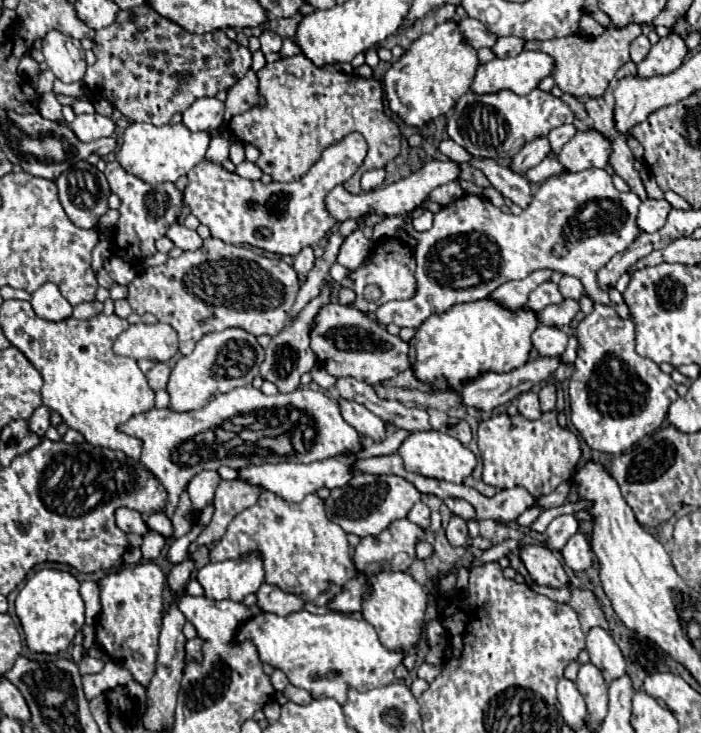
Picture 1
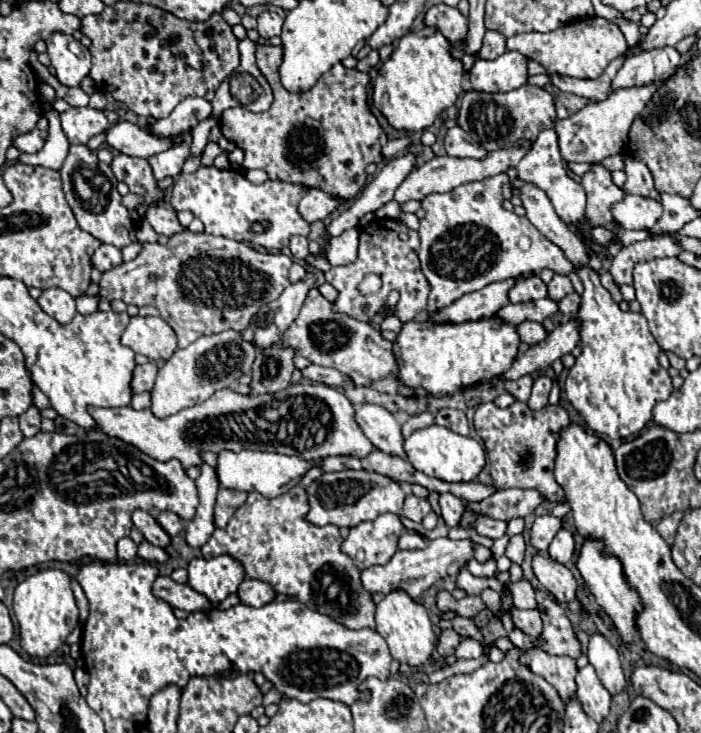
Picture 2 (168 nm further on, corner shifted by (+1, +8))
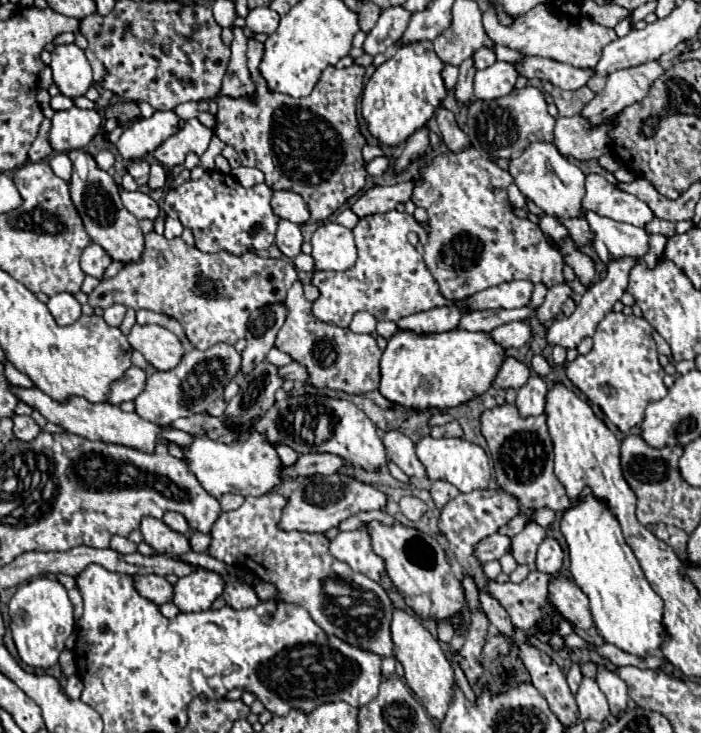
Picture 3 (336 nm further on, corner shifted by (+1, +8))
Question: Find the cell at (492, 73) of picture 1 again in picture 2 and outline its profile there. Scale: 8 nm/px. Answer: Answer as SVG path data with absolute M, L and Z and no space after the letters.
M504 52L494 60L478 58L470 70L472 88L478 92L510 92L526 84L528 58L520 52Z

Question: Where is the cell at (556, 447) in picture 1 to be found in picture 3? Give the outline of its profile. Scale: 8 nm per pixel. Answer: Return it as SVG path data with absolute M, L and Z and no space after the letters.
M504 404L482 414L482 434L488 442L500 488L518 498L522 508L550 508L554 512L564 512L570 506L570 498L552 470L554 454L544 414L522 418L514 404Z

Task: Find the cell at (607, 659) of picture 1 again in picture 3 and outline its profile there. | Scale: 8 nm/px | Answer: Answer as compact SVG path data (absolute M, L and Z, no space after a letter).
M598 668L598 676L596 682L600 686L600 690L606 694L608 704L610 704L610 714L618 716L620 712L626 710L626 702L628 702L628 688L626 682L620 680L614 672L606 670L606 668Z

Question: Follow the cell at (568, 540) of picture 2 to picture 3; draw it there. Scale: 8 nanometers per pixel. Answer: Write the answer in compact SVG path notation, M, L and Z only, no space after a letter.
M546 538L540 546L538 546L538 554L536 554L536 570L538 572L546 572L546 574L558 574L560 566L562 566L562 548L554 538Z

